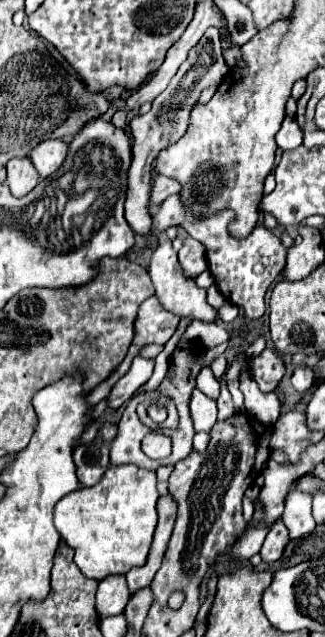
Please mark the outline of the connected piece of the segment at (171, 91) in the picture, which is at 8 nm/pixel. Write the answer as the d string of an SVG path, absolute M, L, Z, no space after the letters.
M209 28L203 34L203 38L189 50L187 60L179 66L179 70L171 78L169 86L153 100L151 110L147 114L143 114L143 116L135 116L129 122L129 128L131 128L131 170L127 174L125 218L127 218L129 226L135 232L147 236L147 232L151 228L149 190L151 190L151 170L153 170L153 162L155 162L157 154L163 148L173 146L179 138L183 138L183 134L187 132L187 126L189 126L191 110L195 108L195 104L199 100L199 94L205 88L215 86L217 82L221 82L227 72L229 72L229 68L225 66L225 60L221 56L219 30L217 28Z

